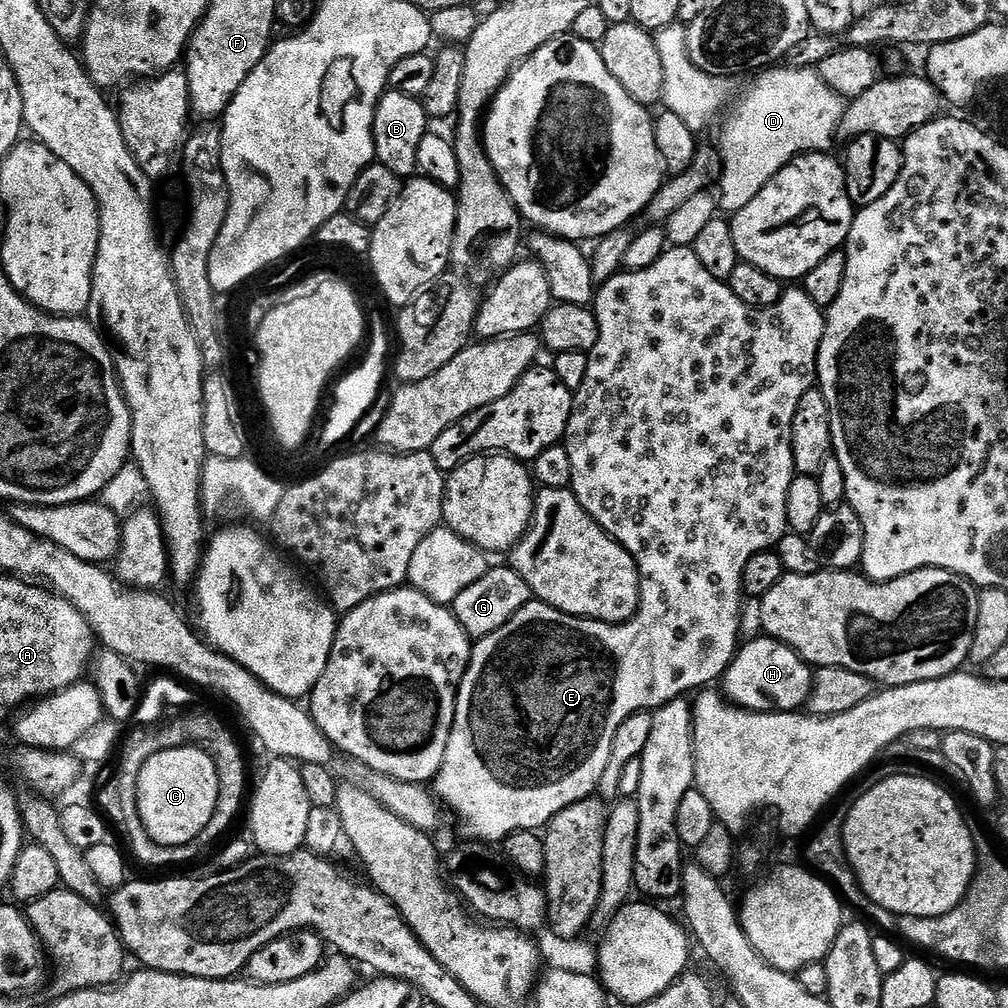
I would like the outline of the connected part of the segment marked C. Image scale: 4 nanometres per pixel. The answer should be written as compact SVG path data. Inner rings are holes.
M163 748L158 754L154 754L154 758L144 763L142 774L138 774L138 814L142 818L142 826L146 826L146 834L150 834L150 838L154 838L154 842L158 842L164 848L184 848L190 842L194 842L194 838L198 838L202 830L206 830L213 823L214 810L217 806L218 770L214 770L214 762L210 754L206 754L200 748Z

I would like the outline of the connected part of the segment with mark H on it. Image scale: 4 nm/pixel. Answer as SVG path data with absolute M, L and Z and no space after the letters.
M760 634L757 640L739 645L735 658L728 663L728 669L723 674L722 692L737 708L746 708L750 712L794 712L807 705L812 693L813 675L813 669L793 648L786 646L781 640L773 640L767 634Z

